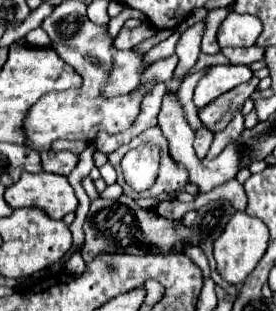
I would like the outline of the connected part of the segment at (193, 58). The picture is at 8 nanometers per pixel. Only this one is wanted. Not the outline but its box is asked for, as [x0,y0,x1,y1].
[168,21,204,93]

